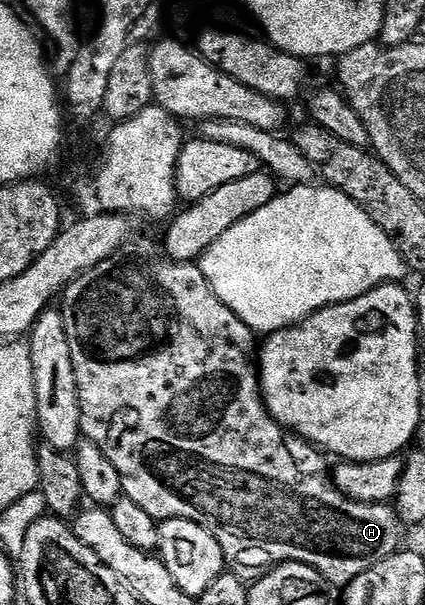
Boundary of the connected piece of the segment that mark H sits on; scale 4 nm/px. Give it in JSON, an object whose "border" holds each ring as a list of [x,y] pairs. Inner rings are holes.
{"border":[[[137,237],[121,245],[112,257],[107,258],[103,263],[99,263],[95,267],[91,267],[87,272],[81,273],[74,279],[68,287],[63,290],[63,296],[59,301],[59,308],[63,315],[63,327],[67,327],[67,343],[71,343],[71,363],[75,363],[75,383],[79,387],[79,407],[81,408],[81,431],[84,440],[95,443],[95,447],[99,447],[99,451],[103,451],[103,455],[107,455],[107,459],[111,459],[111,467],[115,467],[115,471],[119,471],[119,479],[121,480],[121,492],[126,497],[130,497],[135,503],[139,503],[139,507],[143,507],[143,511],[147,511],[147,515],[151,515],[153,520],[160,523],[170,521],[171,519],[187,519],[202,525],[205,530],[219,543],[219,547],[223,551],[226,562],[230,566],[241,569],[261,569],[257,571],[265,571],[274,565],[282,565],[288,561],[298,561],[304,565],[315,567],[315,571],[319,571],[329,580],[330,586],[344,587],[350,585],[359,575],[363,575],[371,567],[375,567],[375,563],[379,563],[383,559],[387,559],[393,553],[398,552],[402,548],[401,536],[407,532],[406,526],[401,520],[401,516],[397,514],[396,508],[392,504],[372,505],[371,503],[361,503],[355,499],[351,499],[347,495],[343,495],[343,491],[339,491],[333,486],[331,480],[330,462],[325,462],[322,450],[313,445],[304,438],[298,437],[291,429],[283,428],[283,426],[272,416],[270,409],[266,405],[262,396],[261,378],[259,376],[258,366],[249,356],[256,354],[259,349],[259,341],[255,336],[255,331],[247,323],[243,323],[243,319],[239,315],[235,315],[235,311],[231,311],[231,307],[227,307],[227,303],[223,303],[223,299],[219,299],[219,295],[215,295],[215,291],[211,287],[211,283],[207,283],[207,279],[203,275],[200,264],[190,263],[188,261],[170,261],[162,256],[163,249],[160,244],[157,245],[149,237]]]}

